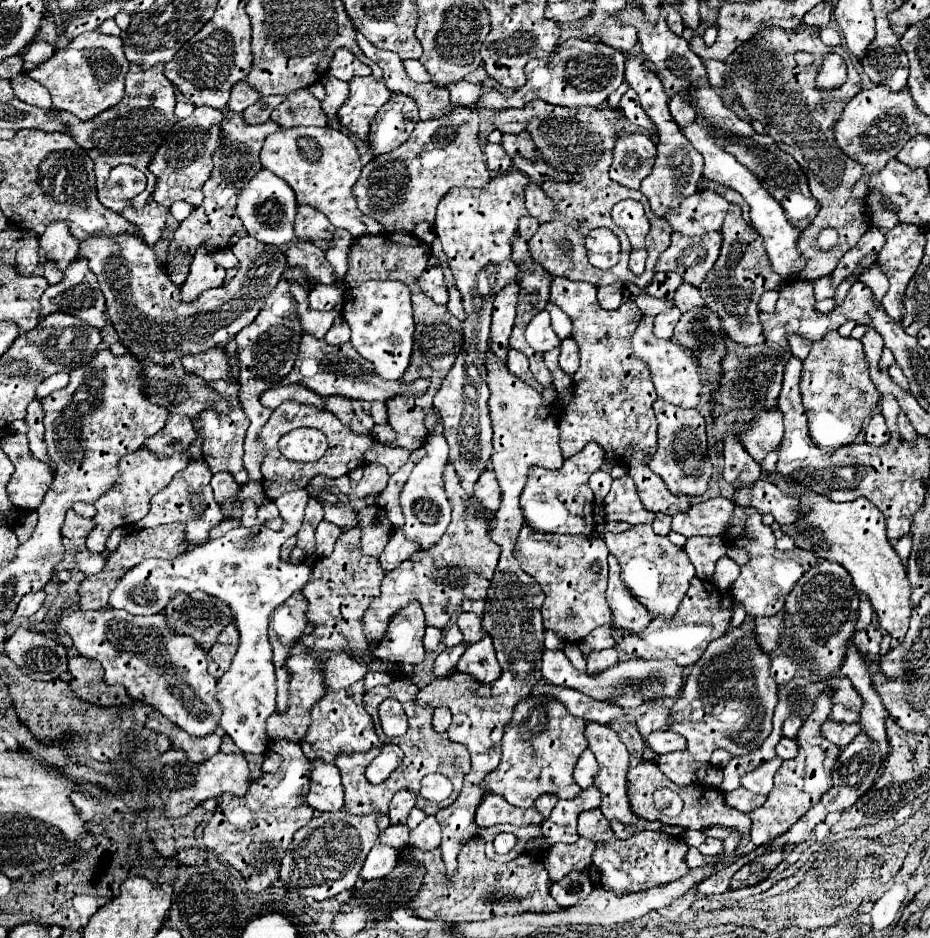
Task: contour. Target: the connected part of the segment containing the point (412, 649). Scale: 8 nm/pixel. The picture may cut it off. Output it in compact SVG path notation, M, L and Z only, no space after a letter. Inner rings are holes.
M411 601L405 609L393 615L389 621L385 639L375 647L373 657L377 659L393 659L401 665L419 665L425 659L423 635L425 635L425 617L421 605Z

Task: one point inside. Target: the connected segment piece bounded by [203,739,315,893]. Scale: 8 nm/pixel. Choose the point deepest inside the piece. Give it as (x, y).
(252, 832)

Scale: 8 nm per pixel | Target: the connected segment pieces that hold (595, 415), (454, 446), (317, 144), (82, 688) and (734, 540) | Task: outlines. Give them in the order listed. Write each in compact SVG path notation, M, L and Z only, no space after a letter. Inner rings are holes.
M553 279L551 285L549 301L569 315L573 323L571 337L579 345L579 357L581 357L581 365L573 375L575 399L559 419L561 429L559 445L563 457L569 459L571 455L579 453L589 441L597 441L605 451L613 449L617 455L621 455L627 445L633 445L633 455L623 459L627 465L627 473L637 485L645 509L653 513L663 511L667 515L687 511L691 499L687 495L669 493L663 479L657 477L643 459L643 451L655 449L657 445L657 419L651 407L653 401L657 399L657 393L647 367L633 355L629 341L643 313L637 309L633 301L621 305L615 311L605 311L599 307L595 293L597 287L585 281Z
M509 171L503 175L495 175L491 183L485 189L451 189L437 207L437 219L435 219L435 235L443 243L443 251L447 255L449 267L453 271L457 289L461 291L461 301L465 309L465 321L463 321L463 347L457 355L453 367L449 369L441 389L437 391L433 405L443 415L443 435L449 443L449 463L455 467L459 481L463 489L469 495L471 511L477 511L483 519L491 519L491 515L485 513L485 509L475 501L473 497L473 485L479 479L479 475L487 469L487 461L491 457L491 417L487 409L489 401L489 387L487 387L487 367L485 367L485 355L489 349L489 325L491 325L491 311L495 295L517 279L519 267L511 259L511 237L517 233L517 219L527 215L525 209L525 187L529 183L529 177L521 171Z
M281 127L269 135L269 139L265 139L261 163L265 169L289 183L297 195L299 205L317 207L337 229L347 229L353 239L359 239L367 233L361 221L363 215L357 209L355 197L351 193L351 187L359 179L363 165L355 143L341 131L329 127Z
M81 655L71 657L69 659L69 673L71 673L69 687L75 693L75 697L79 697L83 701L89 701L89 703L99 705L99 707L115 707L115 705L133 705L133 703L137 703L137 701L133 701L129 697L129 693L125 691L125 687L121 687L121 685L105 685L105 681L103 681L103 669L95 661L89 661L89 659L81 657Z
M735 507L733 519L729 519L729 531L725 533L725 539L731 547L739 547L749 553L749 563L741 567L741 575L737 577L737 581L733 581L729 593L731 599L743 605L745 613L753 617L769 617L781 611L785 603L783 599L789 595L793 585L799 581L799 577L805 571L809 571L817 563L813 551L805 551L797 547L793 551L775 549L776 539L772 529L762 523L761 513L757 513L757 509Z

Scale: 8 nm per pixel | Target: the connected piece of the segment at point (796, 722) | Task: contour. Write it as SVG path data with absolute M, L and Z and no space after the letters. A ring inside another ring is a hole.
M791 715L791 717L789 717L789 719L785 719L785 723L783 723L783 735L793 739L793 737L797 735L799 727L801 727L801 719L797 719L795 715Z

